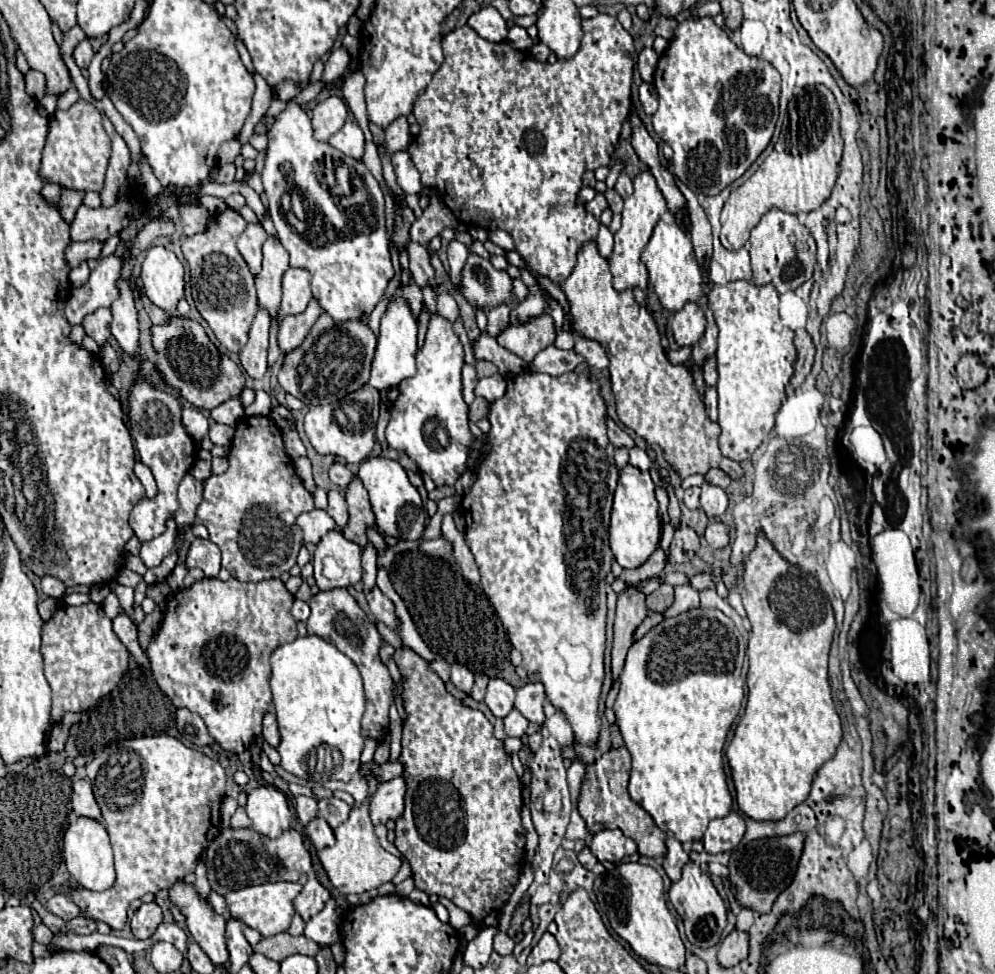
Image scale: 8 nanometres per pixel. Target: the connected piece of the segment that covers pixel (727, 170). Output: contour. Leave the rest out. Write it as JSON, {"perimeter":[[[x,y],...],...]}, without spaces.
{"perimeter":[[[688,18],[674,30],[674,38],[670,38],[654,70],[654,86],[660,96],[660,106],[658,112],[652,116],[652,124],[654,132],[674,150],[674,174],[690,190],[714,196],[730,186],[734,180],[738,180],[770,144],[778,120],[780,74],[770,62],[748,56],[728,38],[722,28],[716,32],[698,30],[704,28],[704,24],[708,22],[710,18]]]}

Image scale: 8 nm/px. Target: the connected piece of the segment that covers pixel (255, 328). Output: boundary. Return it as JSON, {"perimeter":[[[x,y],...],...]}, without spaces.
{"perimeter":[[[256,306],[256,316],[252,320],[252,326],[250,326],[250,338],[248,338],[248,344],[244,346],[244,350],[240,352],[240,362],[242,362],[242,368],[248,376],[260,380],[266,370],[268,370],[268,362],[266,362],[266,356],[268,356],[268,332],[270,332],[270,314],[264,306]]]}

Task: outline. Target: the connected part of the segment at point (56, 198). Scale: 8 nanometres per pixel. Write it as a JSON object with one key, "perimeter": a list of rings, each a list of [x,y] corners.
{"perimeter":[[[46,184],[40,194],[50,206],[56,206],[56,202],[60,202],[60,186],[58,184]]]}

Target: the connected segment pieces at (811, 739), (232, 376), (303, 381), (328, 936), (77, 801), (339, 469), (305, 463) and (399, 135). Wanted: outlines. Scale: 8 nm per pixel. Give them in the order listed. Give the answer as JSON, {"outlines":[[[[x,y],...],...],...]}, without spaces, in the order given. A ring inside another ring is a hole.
{"outlines":[[[[758,530],[756,546],[744,566],[742,602],[752,624],[748,640],[748,704],[728,744],[726,756],[732,768],[740,810],[754,820],[782,820],[794,806],[808,798],[816,770],[836,754],[842,738],[842,722],[828,682],[834,612],[816,578],[782,558],[762,530]]],[[[172,318],[172,322],[166,326],[154,326],[152,344],[158,352],[156,366],[164,374],[166,382],[196,408],[212,410],[228,398],[239,397],[245,387],[243,370],[228,356],[220,356],[202,326],[188,318]]],[[[322,314],[304,342],[286,354],[286,360],[278,372],[278,382],[284,392],[296,396],[308,406],[318,406],[320,402],[340,402],[350,392],[360,390],[368,384],[372,358],[376,352],[376,336],[368,324],[360,320],[336,322],[328,314]]],[[[330,898],[322,912],[314,914],[304,930],[304,936],[314,940],[320,946],[332,946],[336,944],[340,936],[340,918],[336,914],[336,900]]],[[[78,780],[74,784],[74,794],[72,794],[72,808],[78,816],[84,816],[84,818],[92,818],[96,822],[102,822],[100,818],[100,808],[94,800],[94,794],[92,794],[92,786],[88,780]]],[[[340,462],[332,464],[332,468],[330,468],[330,480],[334,484],[338,484],[340,490],[346,490],[348,484],[352,482],[352,478],[354,478],[354,470],[352,468],[348,468],[346,464],[340,464]]],[[[304,456],[304,458],[296,458],[294,460],[294,468],[296,468],[296,474],[300,476],[302,484],[308,488],[308,492],[312,492],[316,488],[314,484],[314,478],[312,478],[312,466],[310,466],[310,460]]],[[[400,116],[400,118],[396,118],[396,120],[386,128],[386,146],[388,146],[388,152],[406,150],[408,142],[410,142],[408,120],[406,120],[406,116]]]]}

